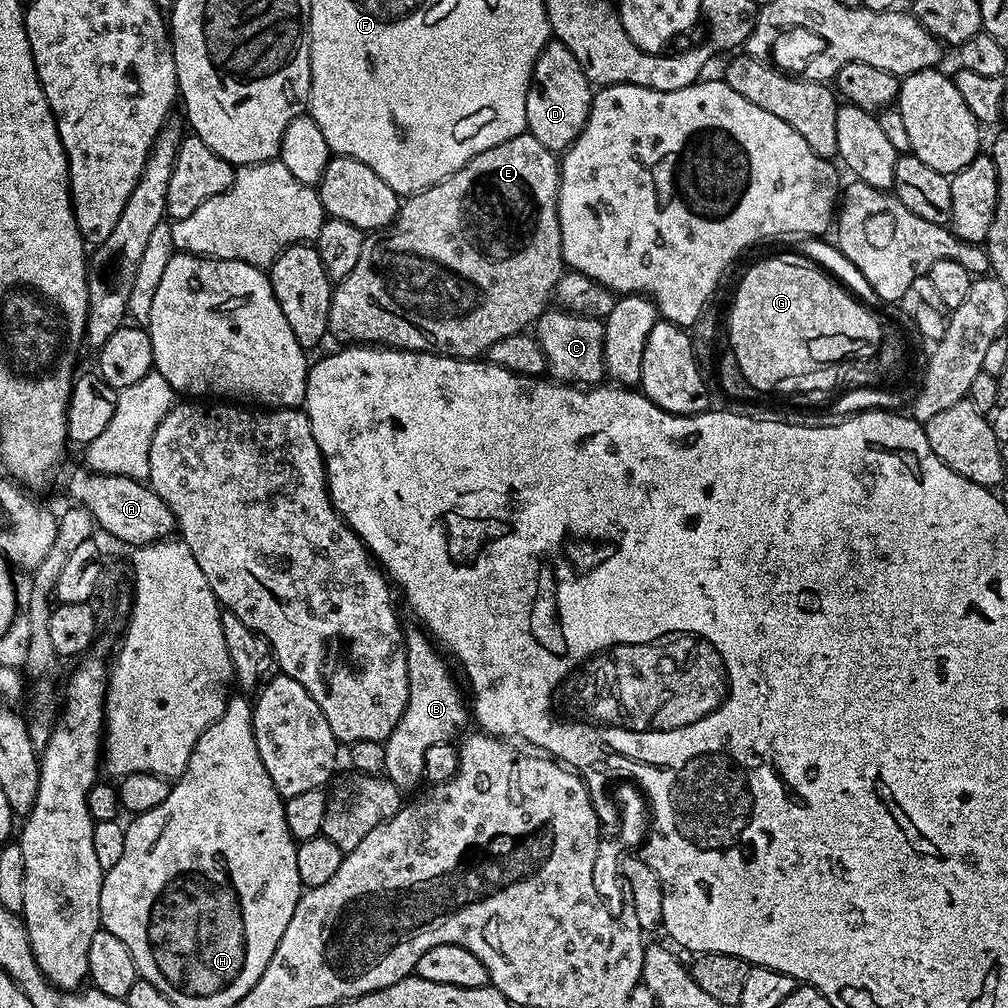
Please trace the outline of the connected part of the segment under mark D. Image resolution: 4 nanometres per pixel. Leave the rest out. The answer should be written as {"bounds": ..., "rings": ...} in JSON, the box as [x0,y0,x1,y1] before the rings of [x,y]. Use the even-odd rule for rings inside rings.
{"bounds":[526,38,593,154],"rings":[[[555,38],[549,39],[538,54],[532,79],[534,82],[526,94],[526,130],[554,154],[563,153],[572,147],[586,126],[588,112],[592,109],[593,85],[589,84],[586,74],[582,74],[578,58],[574,58],[564,43]]]}

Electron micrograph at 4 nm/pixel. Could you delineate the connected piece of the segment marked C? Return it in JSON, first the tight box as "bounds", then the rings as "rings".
{"bounds":[534,310,605,386],"rings":[[[546,310],[535,321],[534,335],[544,355],[547,375],[553,381],[573,386],[596,386],[605,379],[604,325],[600,320],[561,310]]]}

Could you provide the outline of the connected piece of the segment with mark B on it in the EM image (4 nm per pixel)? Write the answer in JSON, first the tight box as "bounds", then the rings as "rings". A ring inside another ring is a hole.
{"bounds":[383,629,470,792],"rings":[[[409,629],[405,633],[404,648],[407,650],[408,678],[406,710],[399,719],[398,726],[383,743],[386,754],[383,773],[401,792],[407,792],[420,780],[423,781],[426,751],[430,746],[455,741],[461,735],[460,729],[470,718],[465,695],[463,698],[449,666],[440,656],[442,654],[427,633],[418,630]]]}

